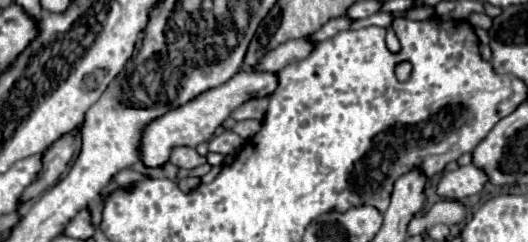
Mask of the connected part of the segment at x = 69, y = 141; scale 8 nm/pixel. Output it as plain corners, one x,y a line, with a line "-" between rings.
78,124
74,130
62,134
46,152
44,152
44,166
42,172
38,176
38,184
32,184
30,188
26,188
26,200
32,200
36,196
40,196
44,190
48,190
50,186
54,186
60,178
60,174
66,170
68,162
74,156
76,150
76,136
80,134
82,124

